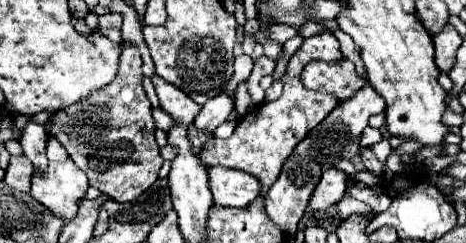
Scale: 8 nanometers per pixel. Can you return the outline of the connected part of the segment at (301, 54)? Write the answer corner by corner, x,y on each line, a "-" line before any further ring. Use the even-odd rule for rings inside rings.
322,32
318,36
304,38
300,50
290,58
286,74
282,76
284,84
282,96
272,102
262,102
252,112
242,116
234,134
228,140
212,138
202,152
202,162
210,166
226,166
250,172
264,184
264,192
268,192
268,188
276,182
284,160
292,154
294,146
340,104
340,100
334,94
312,94
312,90
308,90
302,84
302,70
312,60
324,60
324,62
344,60
340,52
340,42
332,32

